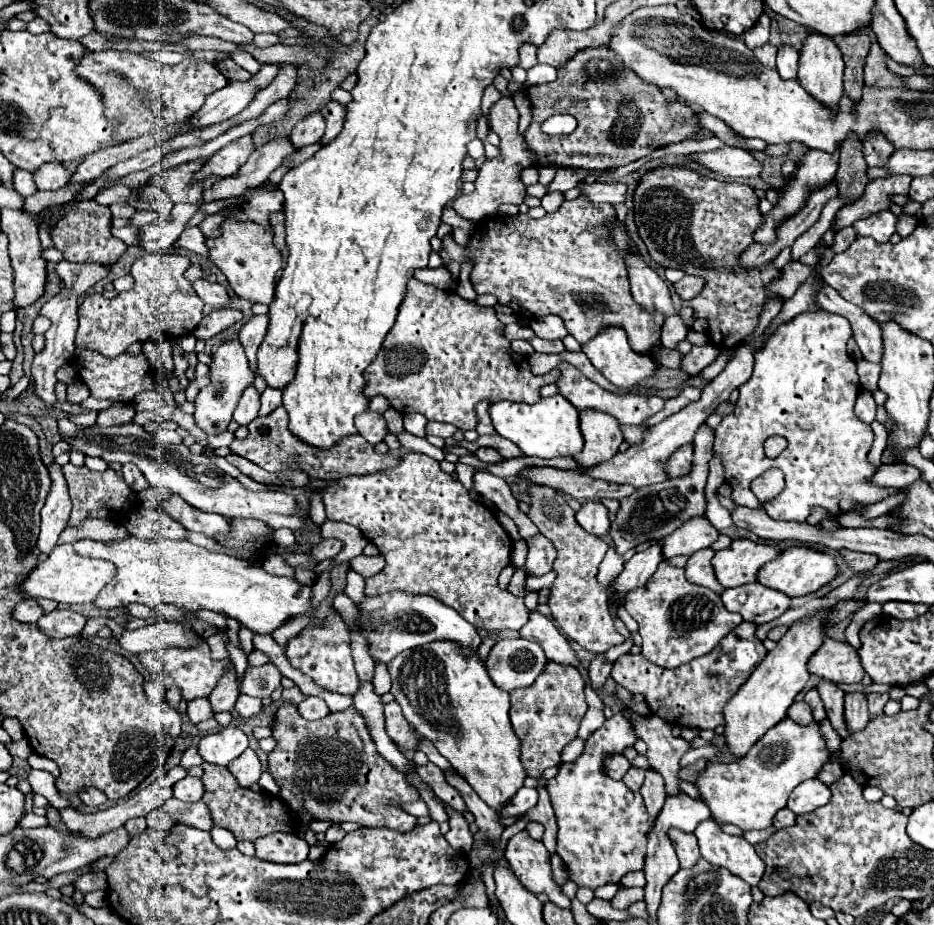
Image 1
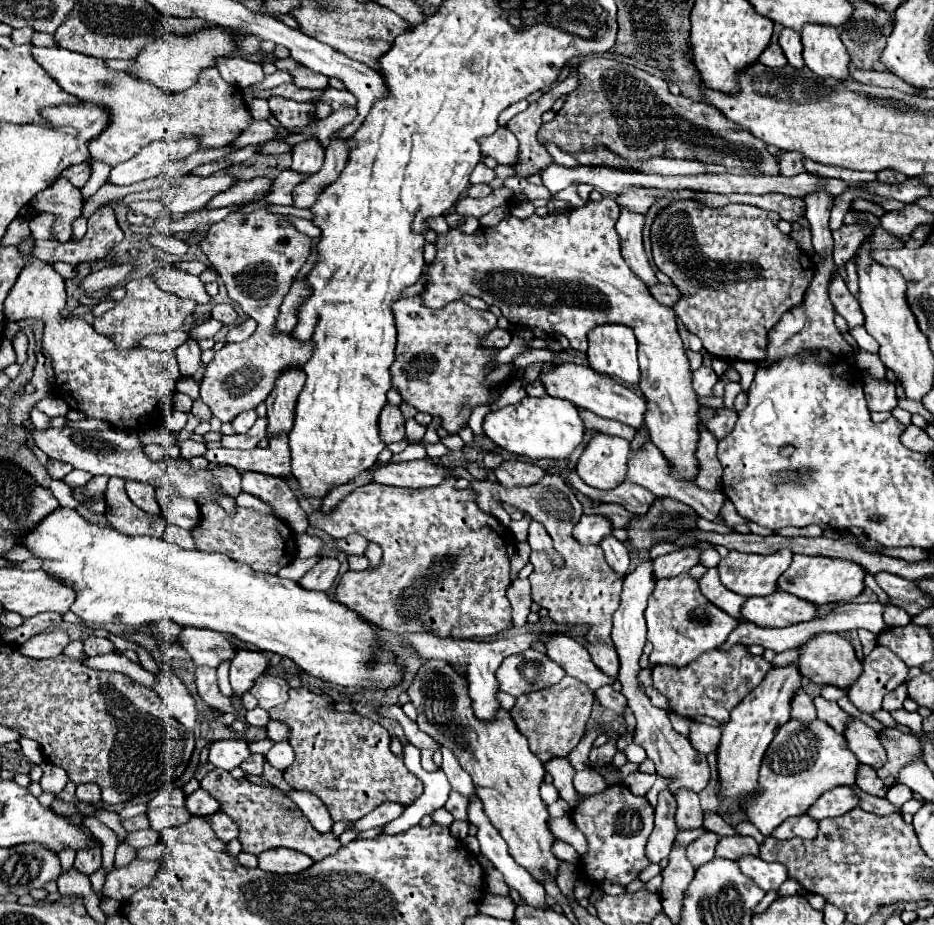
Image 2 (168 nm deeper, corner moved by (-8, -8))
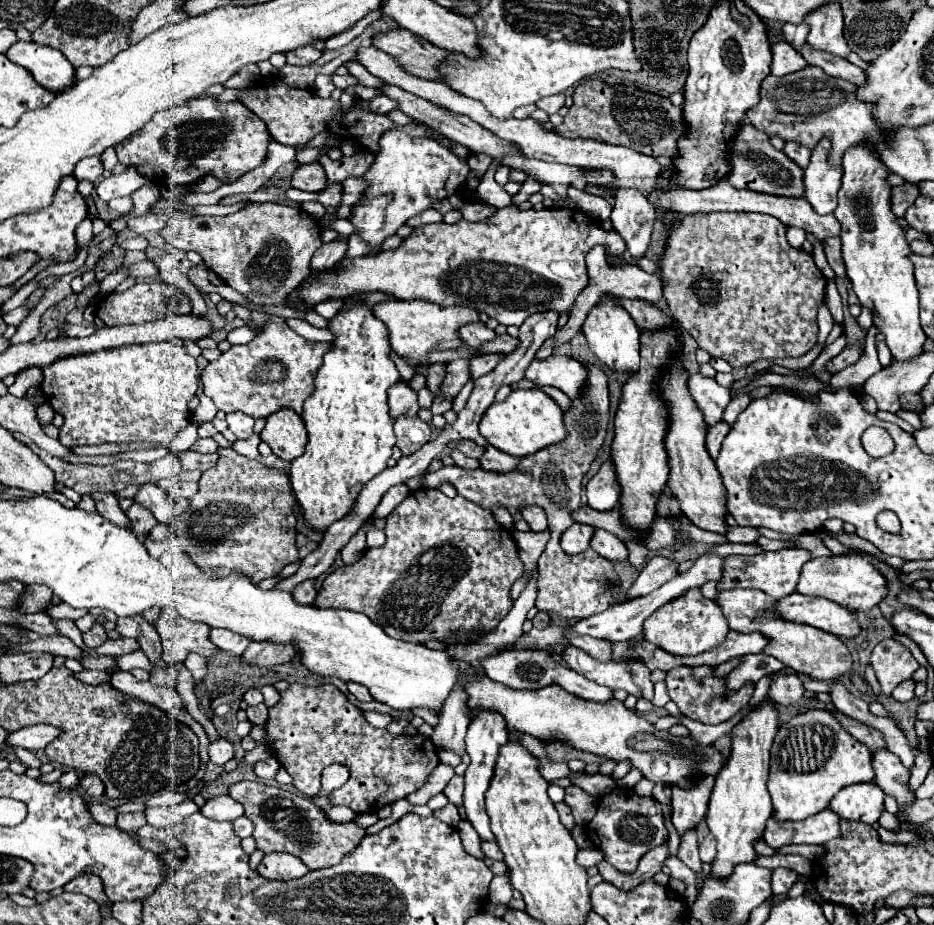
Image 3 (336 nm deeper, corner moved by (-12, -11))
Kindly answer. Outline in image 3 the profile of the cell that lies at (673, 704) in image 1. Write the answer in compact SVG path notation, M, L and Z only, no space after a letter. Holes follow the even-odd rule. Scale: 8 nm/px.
M680 666L666 672L666 688L672 702L678 704L684 716L704 722L704 724L720 724L748 708L750 698L754 694L754 684L744 684L740 690L728 690L726 676L716 676L714 666Z

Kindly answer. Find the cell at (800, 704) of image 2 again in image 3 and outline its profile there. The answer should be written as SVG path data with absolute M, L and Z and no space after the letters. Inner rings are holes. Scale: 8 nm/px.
M796 674L794 676L774 676L774 682L772 682L768 696L782 706L798 704L804 698L802 680Z

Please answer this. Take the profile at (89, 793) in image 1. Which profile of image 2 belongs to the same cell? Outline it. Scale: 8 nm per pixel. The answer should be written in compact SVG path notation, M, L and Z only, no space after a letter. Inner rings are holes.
M84 783L76 789L76 797L78 801L84 801L84 803L90 803L90 805L102 805L100 801L100 789L96 783Z

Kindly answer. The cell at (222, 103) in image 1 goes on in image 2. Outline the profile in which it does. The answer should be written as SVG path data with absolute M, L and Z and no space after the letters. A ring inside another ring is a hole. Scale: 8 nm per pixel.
M180 139L180 141L156 141L146 145L136 157L112 167L108 181L114 185L132 185L150 177L162 175L172 163L186 159L200 147L196 141Z

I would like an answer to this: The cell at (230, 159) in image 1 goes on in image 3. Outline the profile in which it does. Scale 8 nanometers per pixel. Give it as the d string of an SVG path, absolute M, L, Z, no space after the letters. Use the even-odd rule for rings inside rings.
M146 214L140 218L134 218L128 222L128 228L134 230L136 234L148 234L148 232L158 232L164 228L168 216L160 216L160 214Z

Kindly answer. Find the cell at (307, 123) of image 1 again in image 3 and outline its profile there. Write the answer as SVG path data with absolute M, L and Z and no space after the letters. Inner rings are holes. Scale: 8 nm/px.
M316 160L310 164L300 164L292 174L292 186L306 190L306 192L318 192L326 186L326 170Z

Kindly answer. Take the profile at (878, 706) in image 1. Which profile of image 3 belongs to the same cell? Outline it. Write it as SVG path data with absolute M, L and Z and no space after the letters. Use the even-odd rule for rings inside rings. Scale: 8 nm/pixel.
M910 678L910 680L904 680L894 692L892 692L892 698L896 700L896 702L908 702L908 700L912 700L914 698L914 686L916 686L916 682Z

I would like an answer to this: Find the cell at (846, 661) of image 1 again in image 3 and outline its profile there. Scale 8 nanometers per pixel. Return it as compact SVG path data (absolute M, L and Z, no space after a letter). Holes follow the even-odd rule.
M732 588L728 592L718 592L718 596L716 596L716 604L722 608L722 614L728 620L732 630L766 634L770 644L766 646L764 654L778 658L784 666L794 668L798 674L806 674L812 680L832 682L832 680L840 680L840 676L852 672L852 656L850 656L846 644L838 636L832 636L830 632L816 630L816 628L810 628L804 624L792 624L792 622L782 620L780 616L774 614L774 602L776 600L772 600L768 594L764 594L760 590Z

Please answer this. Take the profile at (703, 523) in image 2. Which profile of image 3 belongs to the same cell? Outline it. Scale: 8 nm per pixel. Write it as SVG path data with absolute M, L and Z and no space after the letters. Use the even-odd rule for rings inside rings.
M660 494L658 496L658 502L656 502L656 516L678 516L678 514L684 514L678 506L678 500L674 496L666 496L666 494Z

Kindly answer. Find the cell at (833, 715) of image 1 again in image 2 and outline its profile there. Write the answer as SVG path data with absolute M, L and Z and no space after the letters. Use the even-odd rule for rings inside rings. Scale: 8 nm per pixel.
M852 717L844 735L846 735L846 741L848 741L852 753L856 753L856 757L862 765L872 767L874 771L884 767L886 749L882 747L882 743L878 739L878 733L872 727L868 727L860 719Z

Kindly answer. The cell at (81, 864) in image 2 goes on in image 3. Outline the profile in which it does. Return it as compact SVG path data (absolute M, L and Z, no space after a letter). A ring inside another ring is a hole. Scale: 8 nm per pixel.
M78 876L76 880L70 880L64 886L66 892L78 892L78 894L86 894L88 898L96 900L98 904L106 904L108 898L104 896L104 886L100 884L98 876Z

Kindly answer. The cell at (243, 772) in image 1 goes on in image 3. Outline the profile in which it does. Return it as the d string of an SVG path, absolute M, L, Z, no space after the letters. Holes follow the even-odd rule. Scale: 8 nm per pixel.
M270 756L268 760L262 760L262 762L258 762L258 764L254 766L256 776L262 778L262 780L272 780L274 774L276 774L276 770L278 770L278 760L272 758L272 756Z

